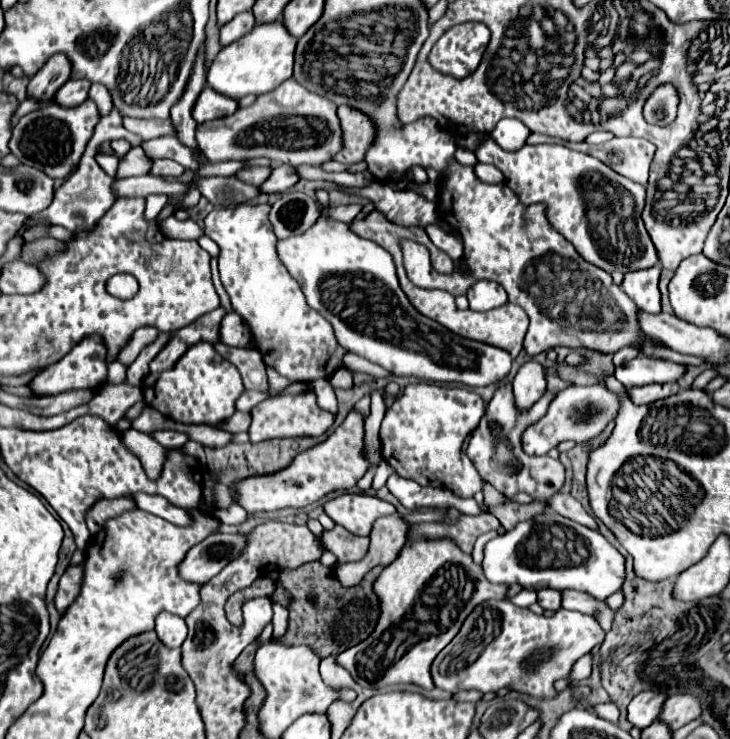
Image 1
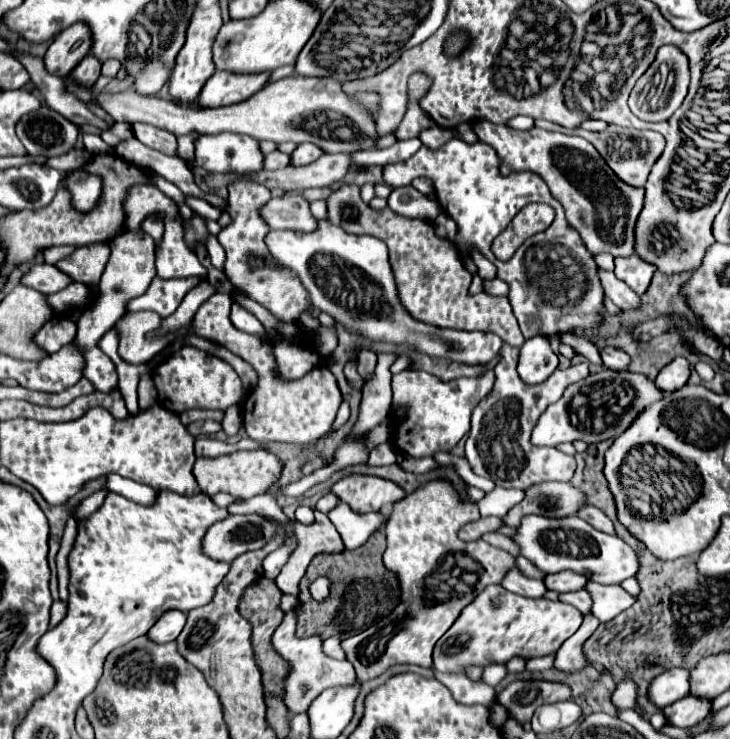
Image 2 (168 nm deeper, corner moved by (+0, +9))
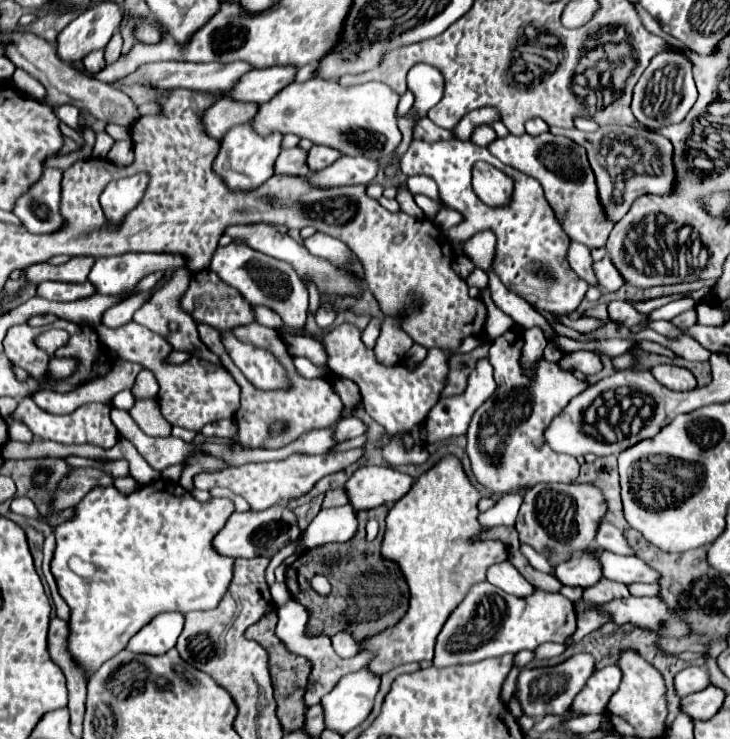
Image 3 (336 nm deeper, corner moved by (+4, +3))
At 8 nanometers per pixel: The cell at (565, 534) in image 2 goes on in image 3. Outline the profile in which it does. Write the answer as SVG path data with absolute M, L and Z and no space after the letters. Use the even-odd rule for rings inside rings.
M599 550L597 556L601 562L603 578L621 582L621 584L633 584L633 582L657 582L657 572L653 572L643 560L637 556L621 556L609 550Z

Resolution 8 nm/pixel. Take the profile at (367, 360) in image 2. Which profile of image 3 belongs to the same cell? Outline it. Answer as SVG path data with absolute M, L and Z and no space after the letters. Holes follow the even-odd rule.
M371 320L369 326L363 330L361 340L365 342L367 348L373 348L373 346L375 346L375 340L377 340L377 336L379 336L379 328L381 328L381 322L379 322L379 320Z

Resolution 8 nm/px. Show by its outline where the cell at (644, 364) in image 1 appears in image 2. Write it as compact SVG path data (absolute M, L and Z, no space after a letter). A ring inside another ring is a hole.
M611 346L601 350L601 360L603 360L603 366L611 370L625 370L629 366L629 356L623 350L617 350Z

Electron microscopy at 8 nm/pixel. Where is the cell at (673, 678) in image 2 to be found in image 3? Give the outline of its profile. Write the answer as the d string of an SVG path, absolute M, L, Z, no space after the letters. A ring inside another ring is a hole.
M689 666L675 676L673 686L675 686L677 696L683 698L683 696L689 696L693 692L707 688L709 686L709 674L707 674L707 670L699 668L699 666Z

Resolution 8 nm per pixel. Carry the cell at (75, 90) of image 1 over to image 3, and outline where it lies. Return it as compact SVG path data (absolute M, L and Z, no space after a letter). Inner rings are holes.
M103 50L91 52L89 56L85 56L85 58L81 60L81 64L83 64L85 72L89 72L89 74L97 74L97 72L101 72L101 70L105 68L105 60L103 60Z

